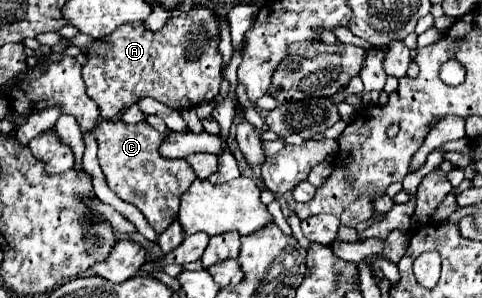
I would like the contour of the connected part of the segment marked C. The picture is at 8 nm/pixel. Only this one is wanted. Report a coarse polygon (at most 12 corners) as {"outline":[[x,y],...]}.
{"outline":[[138,122],[94,128],[108,186],[160,234],[196,180]]}

